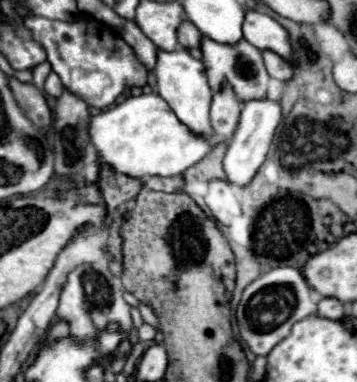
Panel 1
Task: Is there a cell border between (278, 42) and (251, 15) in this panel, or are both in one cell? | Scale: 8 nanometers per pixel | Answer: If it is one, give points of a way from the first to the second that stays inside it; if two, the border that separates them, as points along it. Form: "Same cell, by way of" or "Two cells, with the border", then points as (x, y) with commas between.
Same cell, by way of (278, 41)

